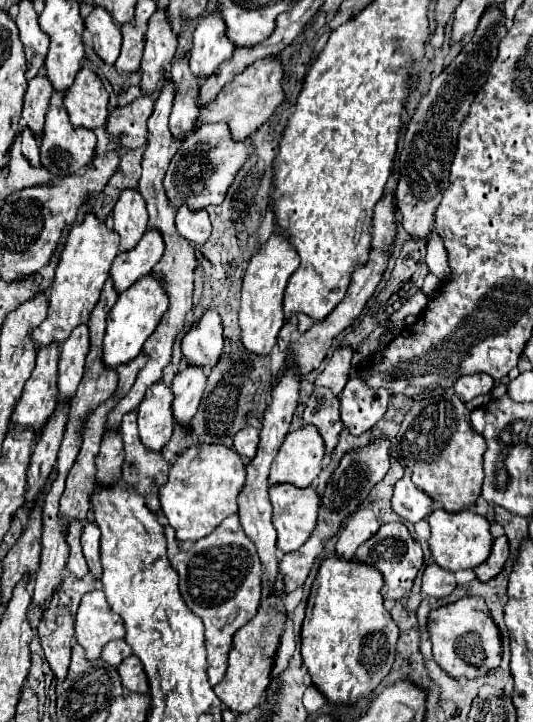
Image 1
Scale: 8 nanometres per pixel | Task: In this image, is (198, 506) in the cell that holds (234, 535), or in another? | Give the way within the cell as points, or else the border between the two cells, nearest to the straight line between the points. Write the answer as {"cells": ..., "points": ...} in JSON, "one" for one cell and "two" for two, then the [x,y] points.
{"cells":"two","points":[[164,523],[169,524],[175,530],[179,541],[198,541],[210,535],[227,517],[238,514]]}

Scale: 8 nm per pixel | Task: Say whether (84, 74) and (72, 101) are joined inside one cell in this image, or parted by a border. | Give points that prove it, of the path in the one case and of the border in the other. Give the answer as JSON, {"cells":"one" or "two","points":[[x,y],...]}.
{"cells":"one","points":[[80,88]]}

